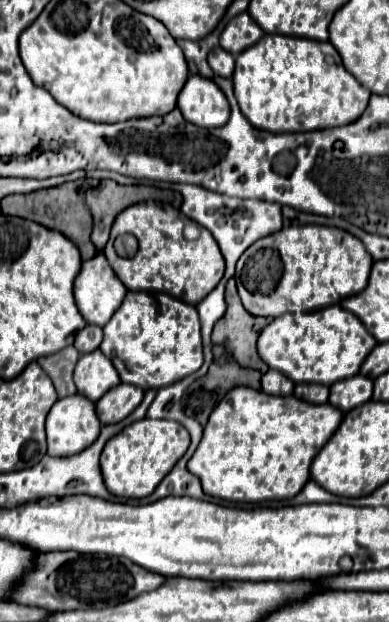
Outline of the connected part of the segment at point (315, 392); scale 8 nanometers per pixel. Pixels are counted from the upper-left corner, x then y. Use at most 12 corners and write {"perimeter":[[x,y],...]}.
{"perimeter":[[296,384],[294,396],[312,404],[328,402],[328,386]]}

